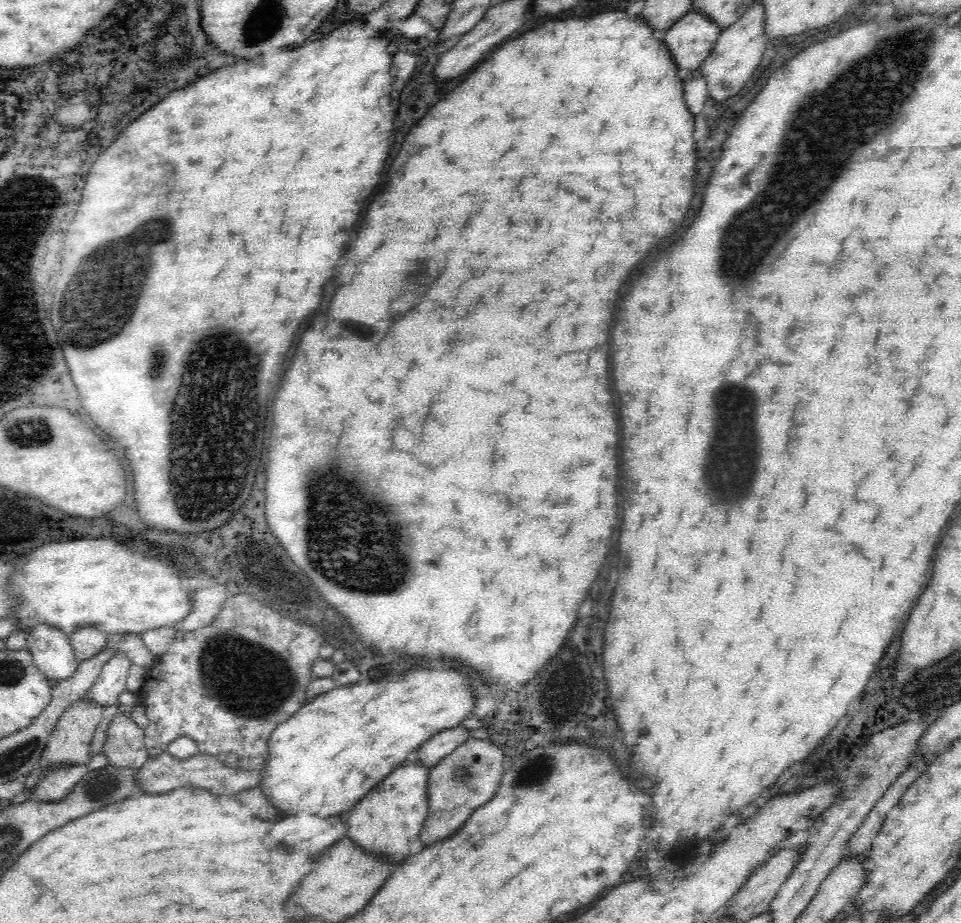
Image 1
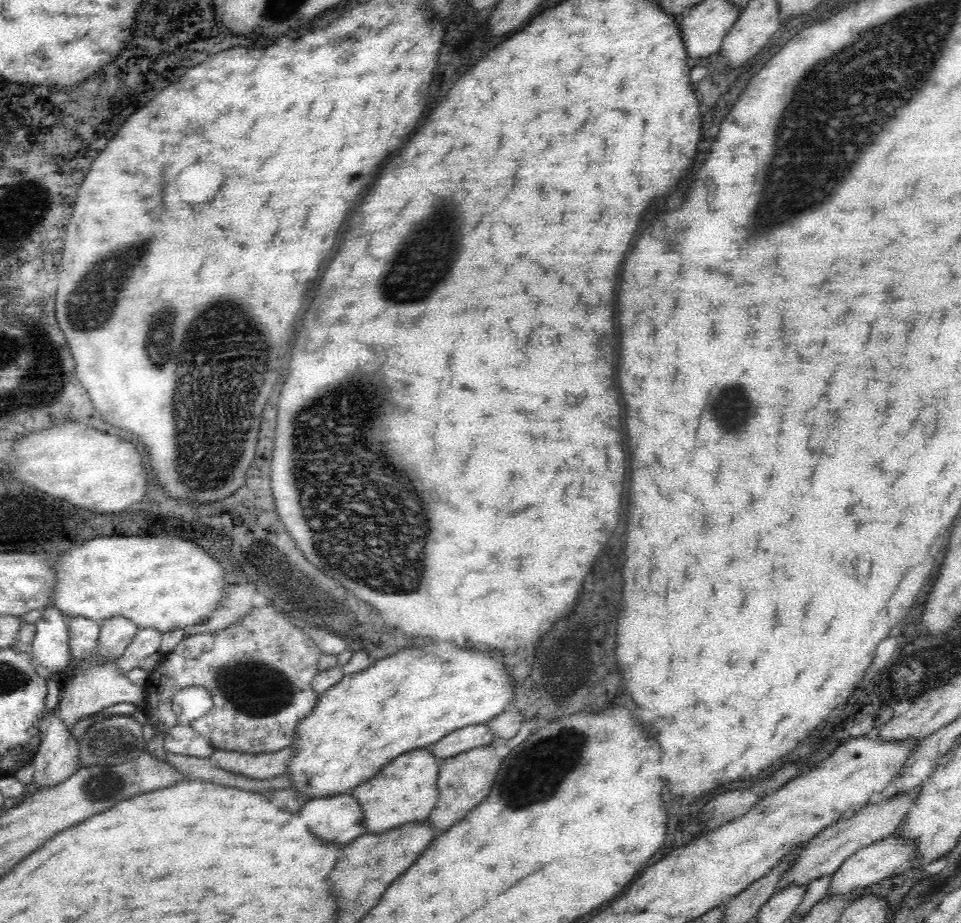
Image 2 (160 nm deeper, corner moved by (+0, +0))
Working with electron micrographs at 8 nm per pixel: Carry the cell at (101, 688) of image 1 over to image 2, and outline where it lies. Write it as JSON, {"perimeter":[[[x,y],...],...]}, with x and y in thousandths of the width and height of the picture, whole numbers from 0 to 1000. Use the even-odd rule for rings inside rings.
{"perimeter":[[[144,681],[127,713],[122,715],[122,722],[129,728],[133,728],[144,723],[148,714],[158,709],[169,707],[169,688],[170,686],[162,681]]]}

